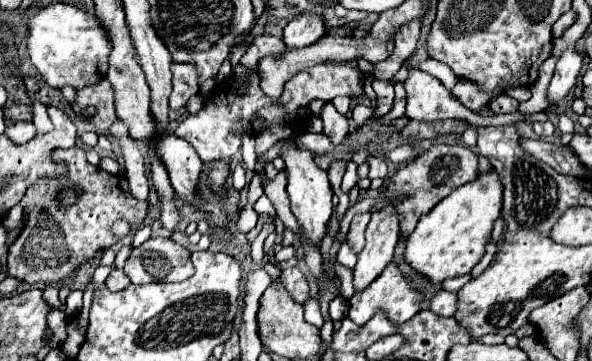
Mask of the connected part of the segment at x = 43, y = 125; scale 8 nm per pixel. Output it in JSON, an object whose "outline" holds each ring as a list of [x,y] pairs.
{"outline":[[[27,94],[30,100],[33,102],[33,123],[36,127],[37,133],[48,133],[53,129],[53,125],[47,114],[47,107],[39,103],[34,95]]]}

